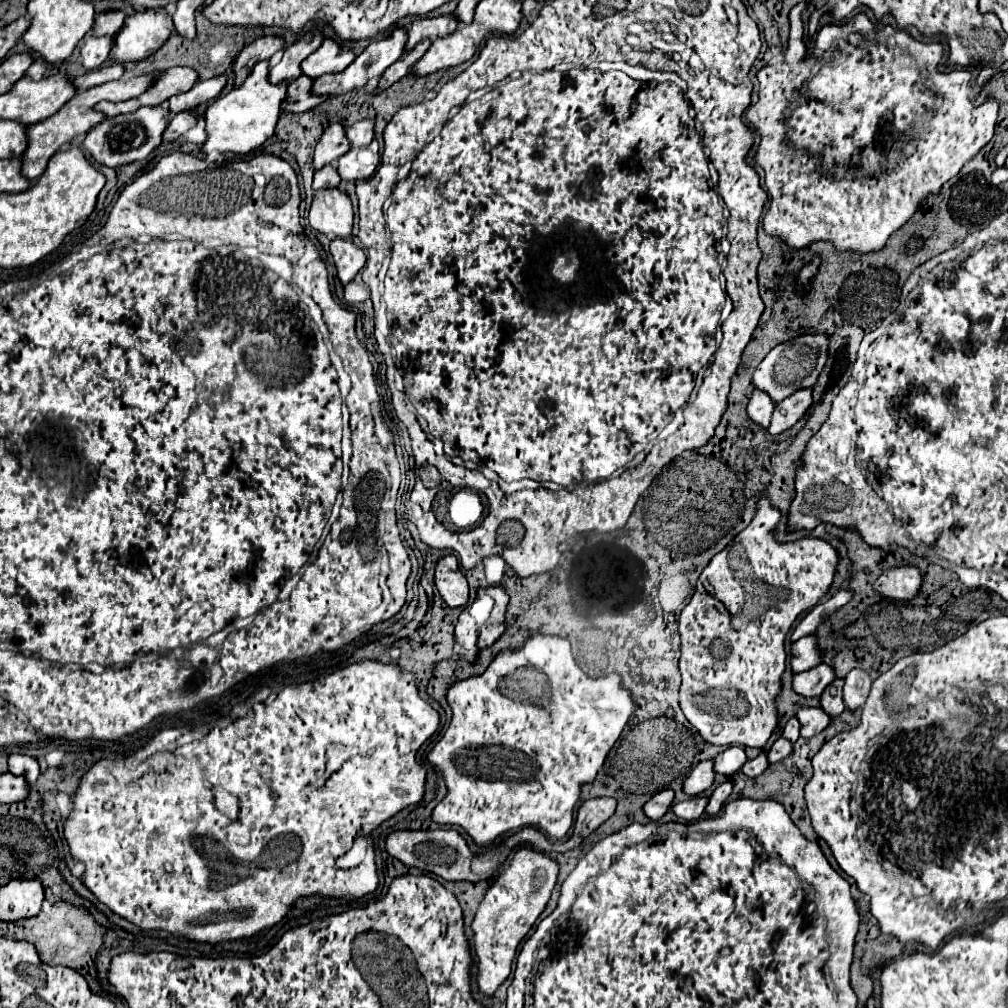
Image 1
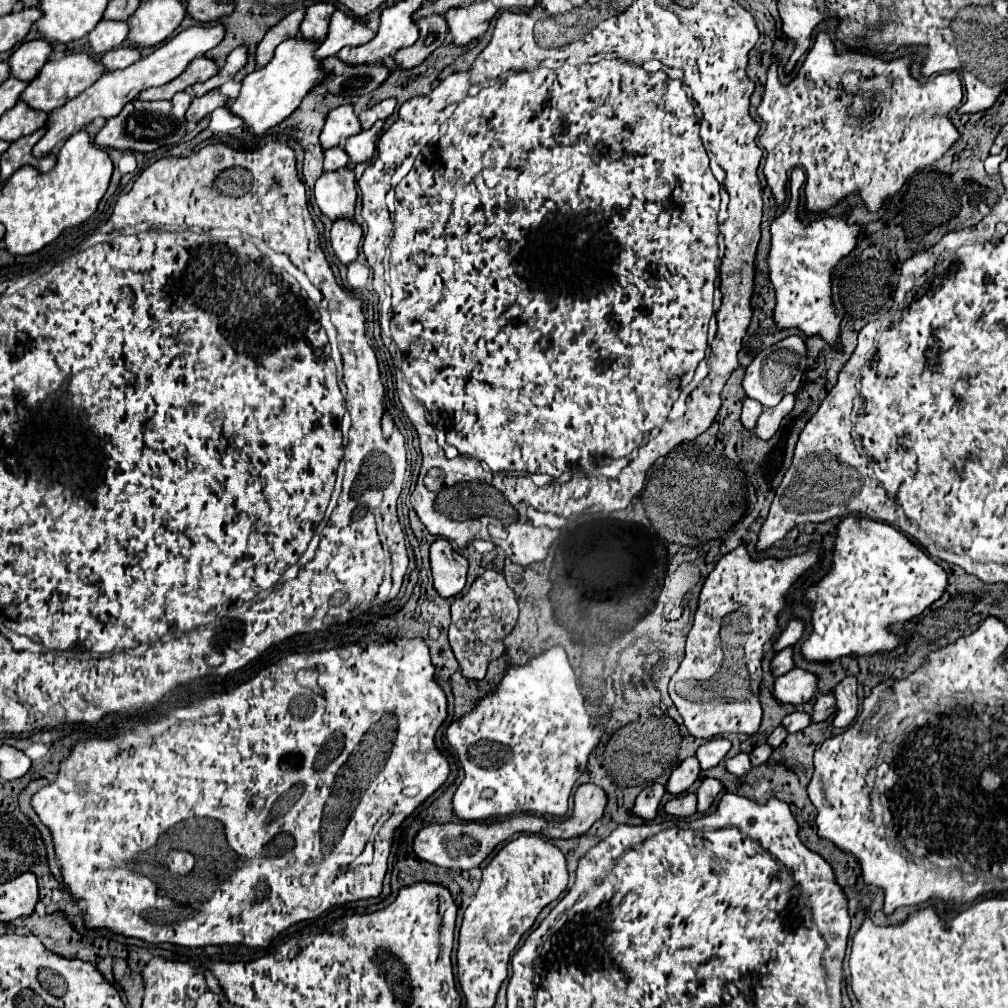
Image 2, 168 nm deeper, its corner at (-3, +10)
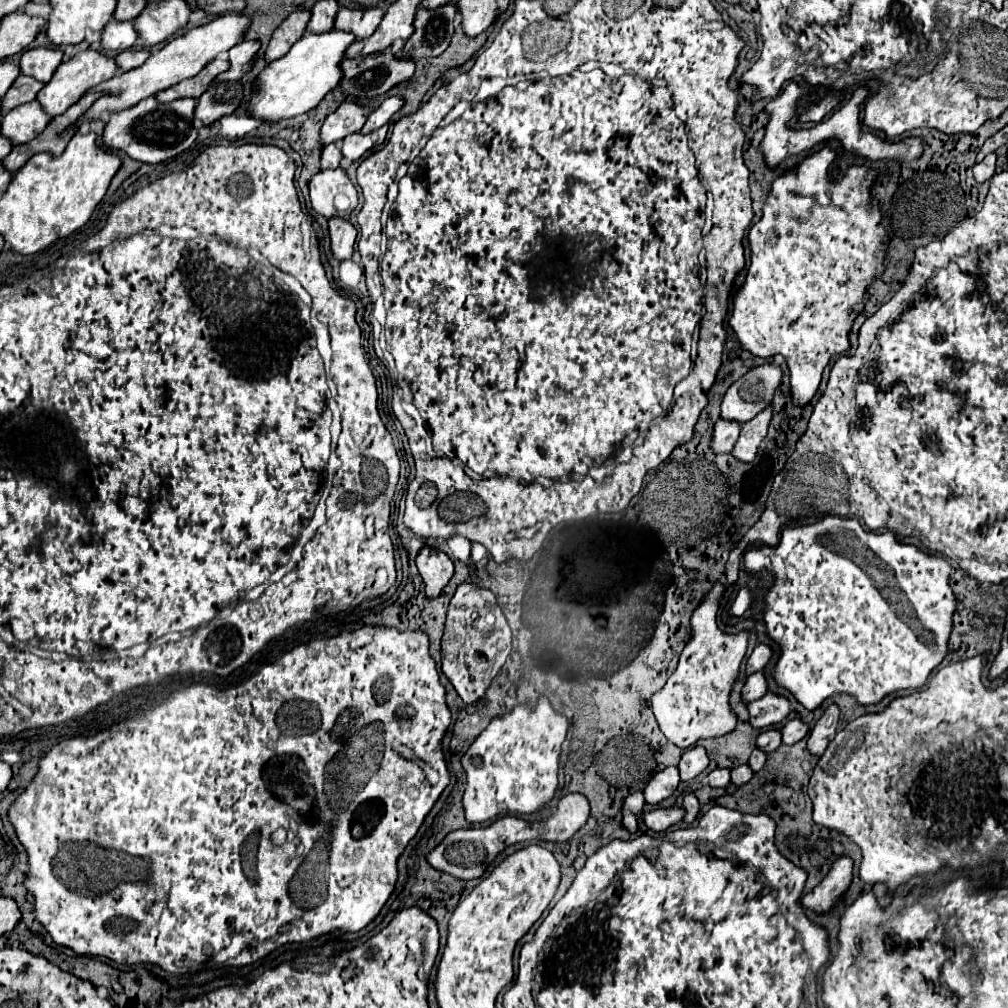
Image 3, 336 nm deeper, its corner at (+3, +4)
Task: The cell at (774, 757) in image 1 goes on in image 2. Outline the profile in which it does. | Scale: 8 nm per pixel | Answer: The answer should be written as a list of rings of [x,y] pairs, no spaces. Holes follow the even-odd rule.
[[[769,744],[757,746],[757,748],[751,752],[751,762],[753,762],[753,766],[759,766],[759,764],[767,762],[767,758],[771,756],[771,752],[773,752],[773,748],[771,748]]]

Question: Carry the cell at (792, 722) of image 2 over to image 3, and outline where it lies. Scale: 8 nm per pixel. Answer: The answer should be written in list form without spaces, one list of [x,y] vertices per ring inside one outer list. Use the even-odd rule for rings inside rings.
[[[765,730],[757,736],[755,748],[765,750],[765,752],[773,752],[779,748],[779,744],[781,744],[781,732],[779,730]]]

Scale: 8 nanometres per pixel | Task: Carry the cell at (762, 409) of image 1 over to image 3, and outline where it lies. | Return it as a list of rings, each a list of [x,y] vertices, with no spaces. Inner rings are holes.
[[[719,420],[713,428],[713,436],[711,436],[711,450],[715,454],[725,454],[731,452],[737,438],[739,438],[739,424],[737,422],[729,422],[729,420]]]

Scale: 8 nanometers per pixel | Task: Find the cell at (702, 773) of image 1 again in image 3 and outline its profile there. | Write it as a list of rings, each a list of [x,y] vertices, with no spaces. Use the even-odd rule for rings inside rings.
[[[669,766],[657,774],[651,776],[651,780],[645,784],[643,794],[647,804],[659,804],[661,800],[669,798],[679,784],[679,770],[675,766]]]

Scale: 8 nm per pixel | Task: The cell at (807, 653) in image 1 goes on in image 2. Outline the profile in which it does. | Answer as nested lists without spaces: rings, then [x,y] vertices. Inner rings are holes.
[[[793,646],[781,650],[781,652],[771,660],[773,676],[783,676],[783,674],[787,674],[793,666],[795,666],[795,664],[793,664]]]

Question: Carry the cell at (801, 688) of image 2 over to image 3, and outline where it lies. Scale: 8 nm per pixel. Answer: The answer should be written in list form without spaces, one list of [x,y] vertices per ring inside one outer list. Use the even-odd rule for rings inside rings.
[[[765,694],[763,698],[747,704],[747,710],[749,710],[751,726],[761,730],[761,728],[767,728],[767,726],[773,726],[785,720],[787,714],[791,712],[791,704],[783,696]]]

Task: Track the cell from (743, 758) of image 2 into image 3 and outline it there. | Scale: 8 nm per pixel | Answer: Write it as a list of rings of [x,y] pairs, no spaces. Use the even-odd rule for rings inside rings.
[[[717,768],[709,774],[709,786],[711,788],[725,788],[729,784],[729,770],[727,768]]]

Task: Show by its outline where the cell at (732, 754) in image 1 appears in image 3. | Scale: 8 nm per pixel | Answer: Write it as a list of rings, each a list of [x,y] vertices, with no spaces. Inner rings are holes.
[[[691,746],[683,752],[681,756],[681,762],[679,762],[679,776],[681,780],[691,780],[695,778],[697,774],[701,774],[709,764],[709,758],[707,758],[707,752],[703,746]]]

